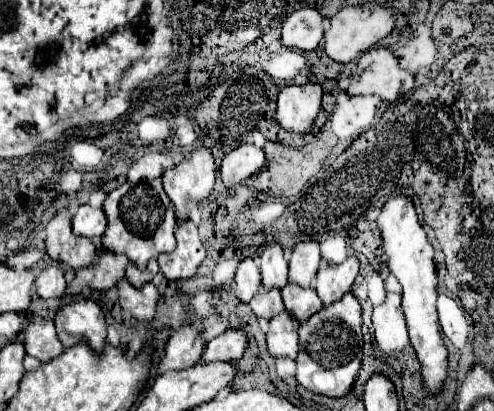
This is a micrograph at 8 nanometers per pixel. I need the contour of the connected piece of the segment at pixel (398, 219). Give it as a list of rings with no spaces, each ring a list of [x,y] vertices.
[[[400,195],[394,199],[388,199],[378,217],[376,223],[382,233],[382,245],[384,255],[388,257],[388,269],[402,285],[402,311],[406,315],[410,343],[416,349],[416,355],[422,363],[422,375],[424,375],[424,387],[428,393],[434,393],[442,387],[442,381],[446,379],[446,347],[440,337],[438,329],[438,315],[436,315],[436,269],[434,269],[434,249],[426,239],[424,229],[418,223],[418,215],[414,211],[414,203],[408,195]]]

